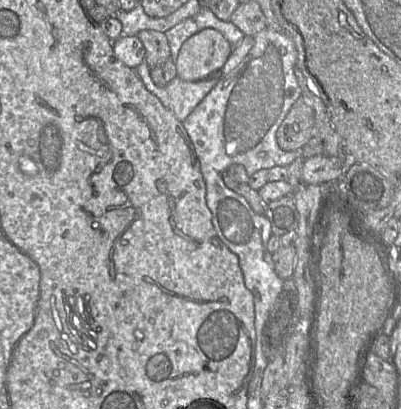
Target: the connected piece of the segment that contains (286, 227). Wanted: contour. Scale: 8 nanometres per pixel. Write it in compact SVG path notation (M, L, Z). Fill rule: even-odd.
M286 195L266 205L267 218L272 234L282 236L290 231L297 231L299 213L293 195Z

